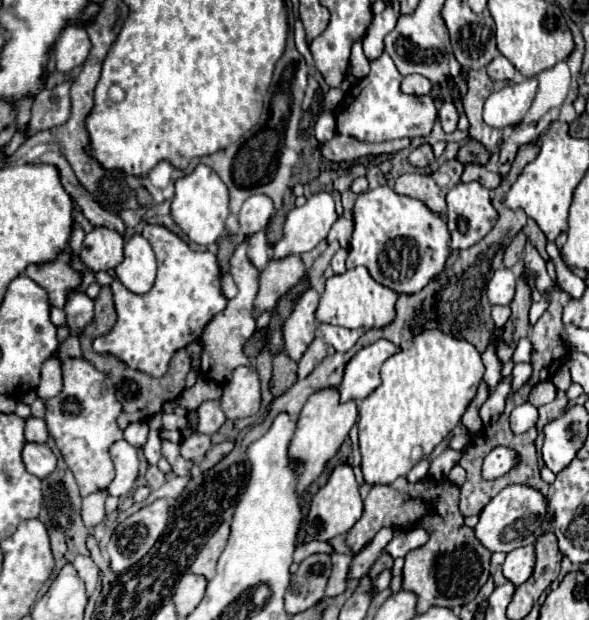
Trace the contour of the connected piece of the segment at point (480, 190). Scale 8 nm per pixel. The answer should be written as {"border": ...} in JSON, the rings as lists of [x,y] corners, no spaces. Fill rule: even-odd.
{"border":[[[459,182],[447,192],[447,226],[451,250],[477,244],[495,224],[497,212],[491,206],[489,190],[479,182]]]}

